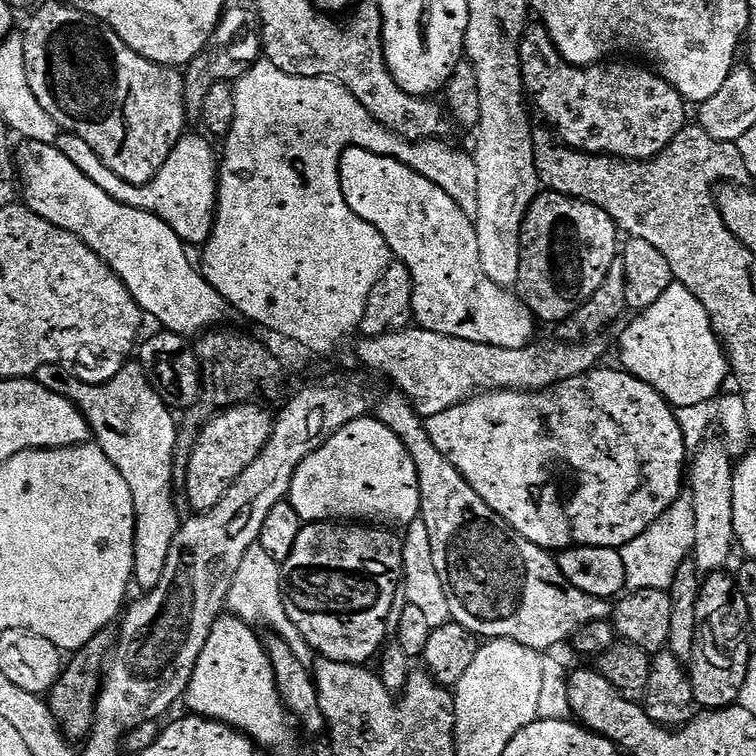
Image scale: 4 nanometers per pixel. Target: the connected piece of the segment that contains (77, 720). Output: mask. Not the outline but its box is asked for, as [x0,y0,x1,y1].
[47,626,120,742]

